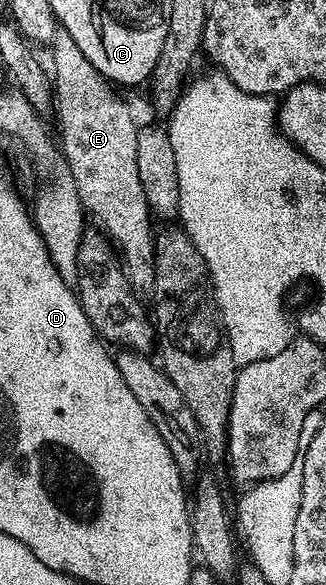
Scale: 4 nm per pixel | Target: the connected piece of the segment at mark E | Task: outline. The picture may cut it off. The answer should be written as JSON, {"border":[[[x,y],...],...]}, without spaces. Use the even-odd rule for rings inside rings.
{"border":[[[64,31],[56,32],[53,42],[55,49],[55,73],[53,69],[53,109],[59,112],[59,137],[61,152],[72,172],[73,183],[79,192],[84,210],[96,221],[98,228],[115,246],[119,260],[132,289],[150,290],[155,284],[155,233],[151,229],[152,214],[147,207],[145,191],[141,191],[141,179],[137,175],[137,135],[140,126],[135,125],[131,109],[118,97],[116,86],[102,77],[85,59],[81,47]]]}

